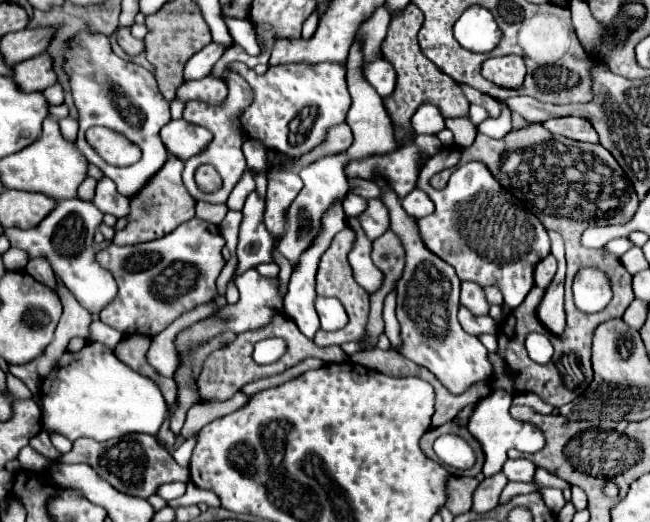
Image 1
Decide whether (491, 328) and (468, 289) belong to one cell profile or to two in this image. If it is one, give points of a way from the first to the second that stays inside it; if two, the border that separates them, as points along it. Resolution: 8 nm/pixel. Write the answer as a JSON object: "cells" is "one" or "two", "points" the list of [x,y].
{"cells":"two","points":[[460,305],[465,306],[465,308],[468,308],[473,314],[476,314],[477,316],[489,315]]}

